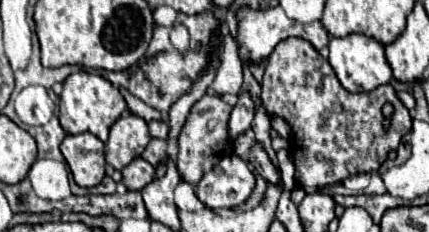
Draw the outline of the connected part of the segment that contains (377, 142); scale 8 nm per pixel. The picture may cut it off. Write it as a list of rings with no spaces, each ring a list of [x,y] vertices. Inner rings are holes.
[[[286,38],[272,50],[270,58],[266,60],[266,70],[262,80],[262,104],[270,114],[282,116],[292,128],[292,160],[296,166],[294,178],[296,178],[296,184],[302,186],[304,190],[336,184],[354,174],[376,172],[380,164],[386,160],[388,152],[396,150],[402,136],[412,128],[412,116],[404,108],[404,104],[398,100],[390,84],[376,86],[366,94],[350,94],[348,90],[342,90],[342,84],[338,82],[334,70],[330,70],[330,64],[326,62],[326,58],[322,58],[320,52],[314,46],[310,46],[310,42],[306,42],[304,38]],[[386,102],[394,106],[390,132],[384,132],[384,126],[382,126],[382,120],[384,120],[382,106]]]

